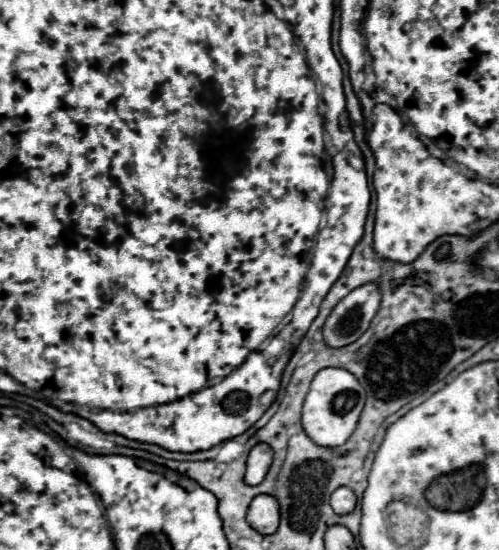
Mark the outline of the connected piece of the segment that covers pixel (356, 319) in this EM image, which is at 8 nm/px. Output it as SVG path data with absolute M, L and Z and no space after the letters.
M365 283L343 297L325 321L323 337L329 347L343 347L357 341L367 329L381 305L377 283Z

